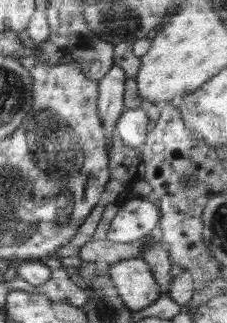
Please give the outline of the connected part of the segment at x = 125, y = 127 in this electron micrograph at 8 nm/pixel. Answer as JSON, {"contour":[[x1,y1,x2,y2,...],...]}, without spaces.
{"contour":[[124,109,115,132,125,146,140,149,149,132,149,119,145,109]]}

